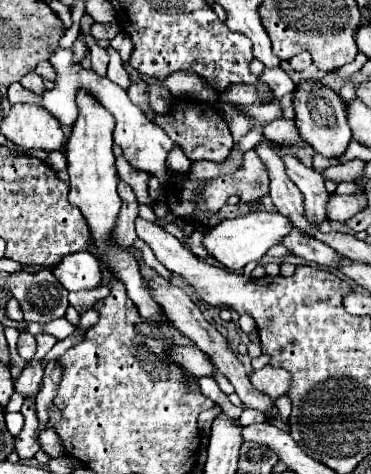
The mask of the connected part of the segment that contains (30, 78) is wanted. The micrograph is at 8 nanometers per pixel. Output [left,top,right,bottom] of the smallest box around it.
[21,73,45,95]

